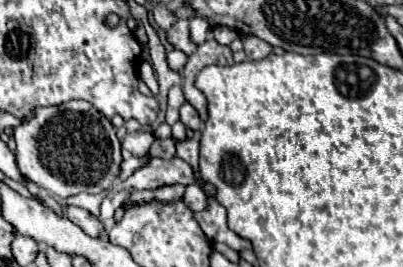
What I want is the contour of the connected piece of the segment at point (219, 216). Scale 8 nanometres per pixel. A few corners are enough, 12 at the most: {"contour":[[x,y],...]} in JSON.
{"contour":[[207,197],[205,211],[195,213],[197,223],[211,241],[227,243],[231,249],[249,249],[227,227],[225,207]]}

